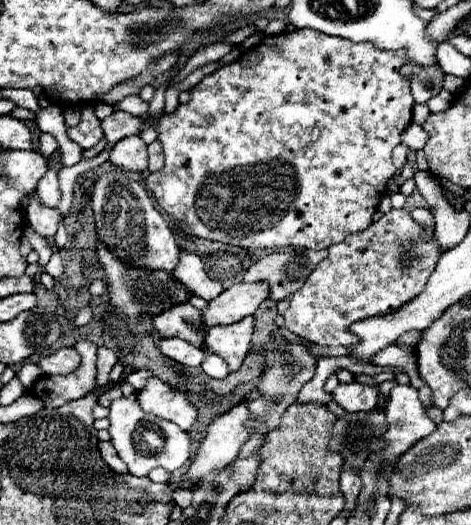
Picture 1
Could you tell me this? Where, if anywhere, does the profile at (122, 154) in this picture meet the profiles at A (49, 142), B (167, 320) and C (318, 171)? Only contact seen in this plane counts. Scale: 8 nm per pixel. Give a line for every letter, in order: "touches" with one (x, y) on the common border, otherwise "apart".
A: apart
B: apart
C: touches (125, 137)

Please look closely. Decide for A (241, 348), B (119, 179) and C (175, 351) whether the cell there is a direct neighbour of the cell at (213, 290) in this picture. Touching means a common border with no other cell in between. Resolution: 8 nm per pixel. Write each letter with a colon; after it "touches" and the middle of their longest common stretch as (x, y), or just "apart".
A: apart
B: touches (178, 262)
C: apart

